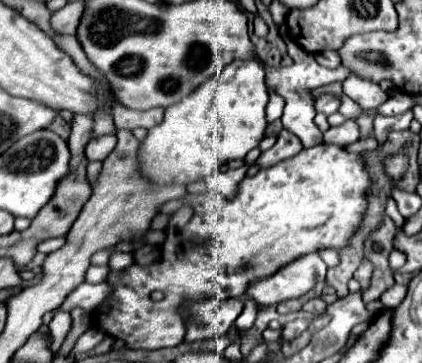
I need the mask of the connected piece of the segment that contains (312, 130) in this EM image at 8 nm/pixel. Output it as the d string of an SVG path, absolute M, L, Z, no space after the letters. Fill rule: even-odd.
M299 49L299 57L295 59L295 63L293 65L289 65L289 67L269 67L269 65L265 65L263 63L263 67L265 67L265 75L267 75L267 89L269 89L269 93L271 91L275 91L275 93L279 93L283 99L285 99L285 109L283 109L283 127L285 129L289 129L289 131L293 131L299 139L301 139L301 143L303 143L303 147L313 147L313 145L317 145L317 143L321 143L323 141L323 133L319 131L319 127L315 125L315 121L313 121L313 117L315 117L315 107L313 107L313 91L315 89L319 89L319 87L325 87L325 85L329 85L329 83L335 83L335 81L339 81L339 83L343 83L347 77L351 77L351 75L355 75L351 69L347 69L347 67L337 67L337 69L325 69L325 67L321 67L315 59L313 59L313 55L307 55L307 51L303 51L303 49Z

